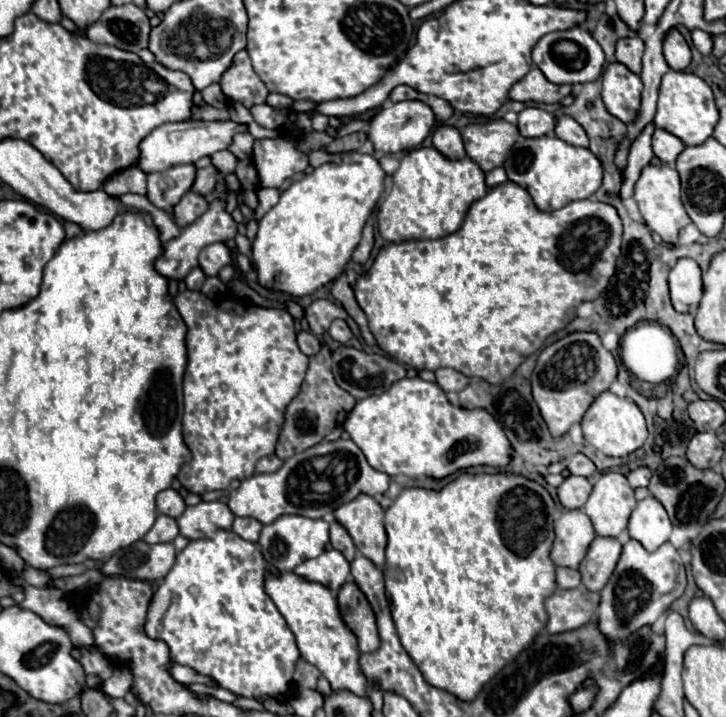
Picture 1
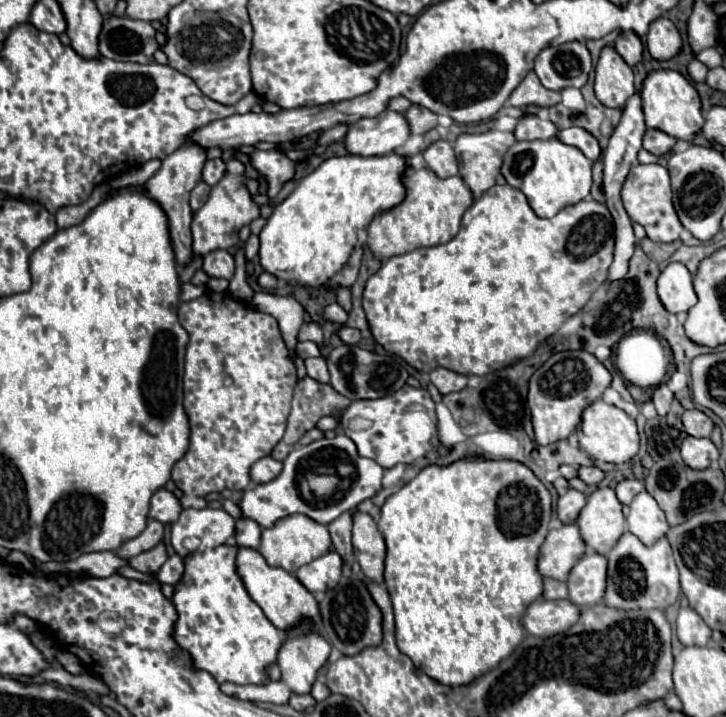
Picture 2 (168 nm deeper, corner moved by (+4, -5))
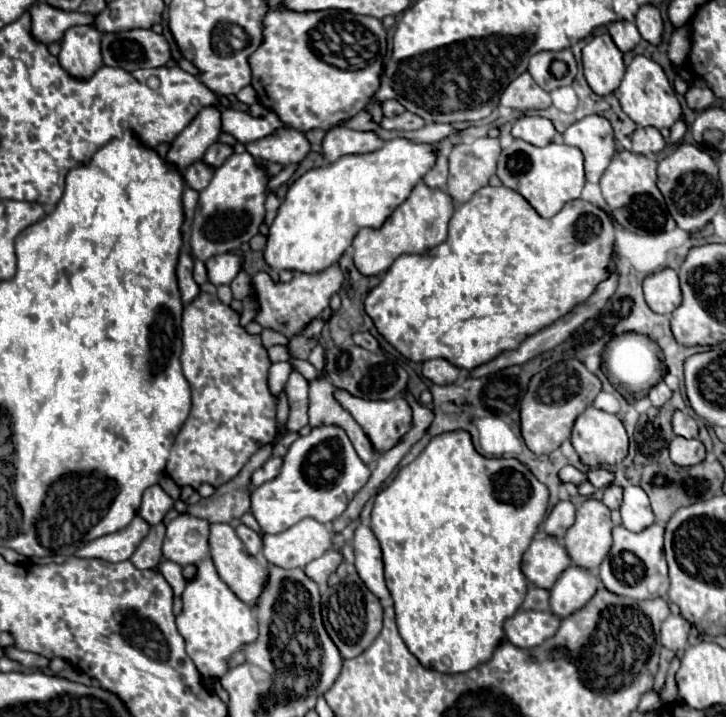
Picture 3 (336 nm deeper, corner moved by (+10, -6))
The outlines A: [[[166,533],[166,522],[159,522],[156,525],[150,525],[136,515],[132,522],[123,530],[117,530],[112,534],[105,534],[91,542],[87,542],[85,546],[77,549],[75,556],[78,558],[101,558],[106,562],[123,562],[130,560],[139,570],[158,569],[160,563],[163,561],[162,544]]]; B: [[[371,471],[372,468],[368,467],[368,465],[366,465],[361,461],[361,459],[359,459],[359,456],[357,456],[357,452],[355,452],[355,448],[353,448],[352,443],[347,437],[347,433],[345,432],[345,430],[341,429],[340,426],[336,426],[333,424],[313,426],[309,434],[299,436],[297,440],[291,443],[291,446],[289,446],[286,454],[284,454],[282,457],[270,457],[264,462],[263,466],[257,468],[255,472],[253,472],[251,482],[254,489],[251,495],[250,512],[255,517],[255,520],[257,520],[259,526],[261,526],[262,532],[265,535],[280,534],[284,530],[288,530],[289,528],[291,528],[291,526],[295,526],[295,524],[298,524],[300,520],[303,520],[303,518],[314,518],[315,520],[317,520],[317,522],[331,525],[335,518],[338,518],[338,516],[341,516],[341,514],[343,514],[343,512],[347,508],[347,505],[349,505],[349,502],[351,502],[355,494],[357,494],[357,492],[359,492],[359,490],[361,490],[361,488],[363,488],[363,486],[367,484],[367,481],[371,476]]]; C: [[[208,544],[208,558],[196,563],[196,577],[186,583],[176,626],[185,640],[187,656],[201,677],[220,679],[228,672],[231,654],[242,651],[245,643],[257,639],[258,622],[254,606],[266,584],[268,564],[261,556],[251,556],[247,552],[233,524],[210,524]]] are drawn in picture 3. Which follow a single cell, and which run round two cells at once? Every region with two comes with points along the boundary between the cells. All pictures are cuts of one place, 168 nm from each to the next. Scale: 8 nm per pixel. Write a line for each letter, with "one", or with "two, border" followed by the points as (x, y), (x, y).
A: two, border (150, 525), (147, 533), (130, 555), (130, 559)
B: two, border (282, 457), (279, 473), (254, 488)
C: two, border (208, 558), (212, 561), (218, 577), (241, 600), (253, 607)

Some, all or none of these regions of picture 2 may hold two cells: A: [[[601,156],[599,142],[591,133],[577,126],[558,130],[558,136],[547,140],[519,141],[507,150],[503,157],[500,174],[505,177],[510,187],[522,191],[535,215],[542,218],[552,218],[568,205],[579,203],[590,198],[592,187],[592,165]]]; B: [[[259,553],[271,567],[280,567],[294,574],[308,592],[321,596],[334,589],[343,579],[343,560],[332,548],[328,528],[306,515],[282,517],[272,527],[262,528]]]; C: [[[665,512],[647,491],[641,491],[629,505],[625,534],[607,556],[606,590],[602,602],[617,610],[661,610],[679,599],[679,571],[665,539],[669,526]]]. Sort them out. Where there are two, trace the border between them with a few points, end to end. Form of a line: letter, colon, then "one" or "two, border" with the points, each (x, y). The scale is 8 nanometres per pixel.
A: two, border (558, 136), (562, 142), (576, 146), (592, 162)
B: two, border (332, 549), (302, 564), (293, 573)
C: two, border (627, 531), (634, 534), (647, 546), (651, 546), (660, 537), (664, 537)

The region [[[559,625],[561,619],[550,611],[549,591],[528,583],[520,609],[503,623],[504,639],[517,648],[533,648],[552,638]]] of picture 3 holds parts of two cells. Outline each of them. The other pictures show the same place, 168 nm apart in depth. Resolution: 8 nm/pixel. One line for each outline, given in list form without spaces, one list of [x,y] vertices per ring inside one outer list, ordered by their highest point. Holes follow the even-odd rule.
[[[528,583],[527,593],[520,609],[550,611],[549,591]]]
[[[519,609],[514,616],[505,619],[504,639],[517,648],[533,648],[552,638],[559,625],[561,619],[553,611]]]

